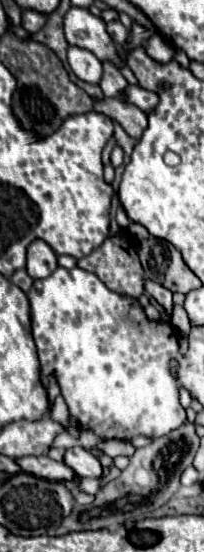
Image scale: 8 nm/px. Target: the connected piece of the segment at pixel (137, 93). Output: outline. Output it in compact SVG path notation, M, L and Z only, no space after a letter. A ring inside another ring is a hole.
M127 85L127 89L123 91L123 95L125 95L125 97L123 97L125 103L133 103L133 105L137 105L141 111L149 111L149 109L153 109L153 107L157 105L157 101L159 101L157 93L147 91L147 89L139 87L139 85Z

